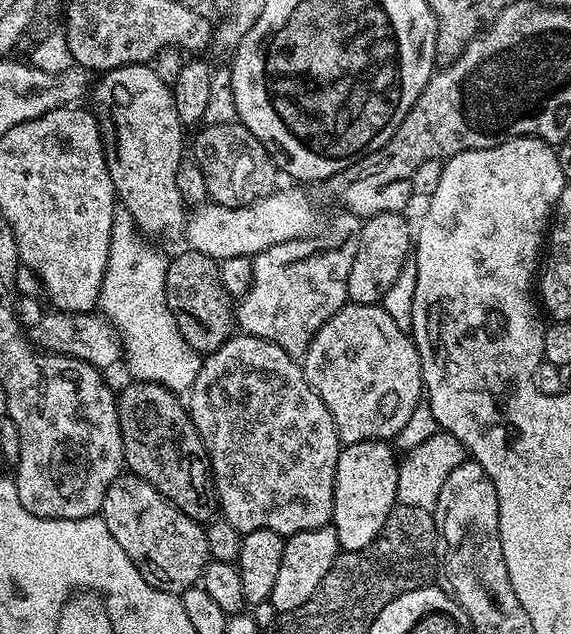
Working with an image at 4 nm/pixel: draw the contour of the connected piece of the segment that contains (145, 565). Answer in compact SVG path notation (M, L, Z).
M122 473L111 488L107 488L99 517L107 524L119 548L123 548L135 568L139 568L147 584L180 592L200 583L203 568L210 561L205 526L175 508L175 504L168 502L157 487L147 484L147 480Z

